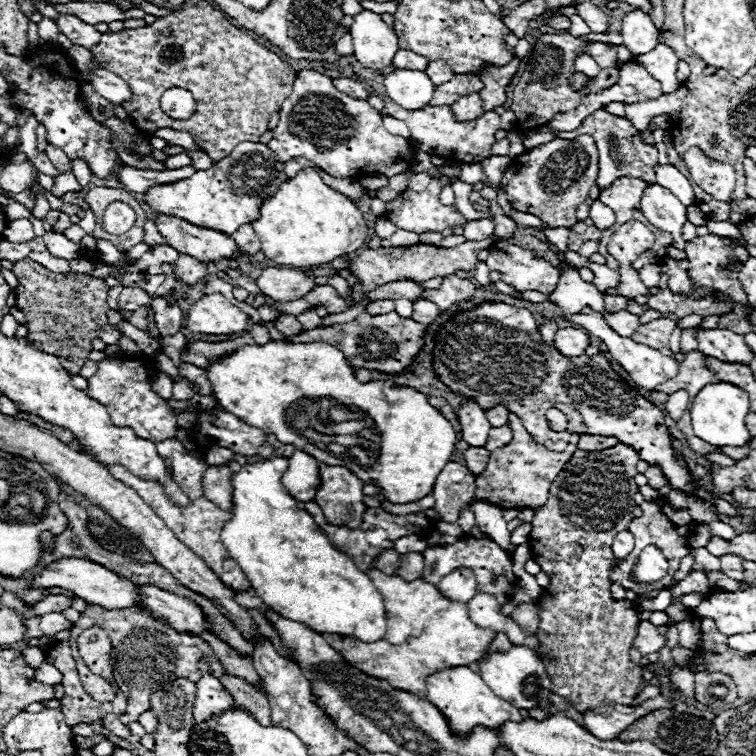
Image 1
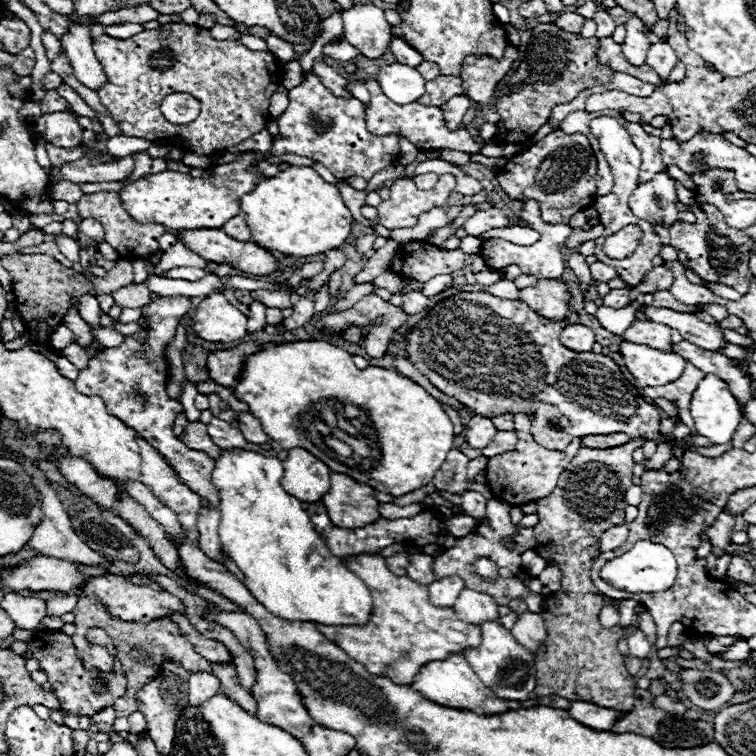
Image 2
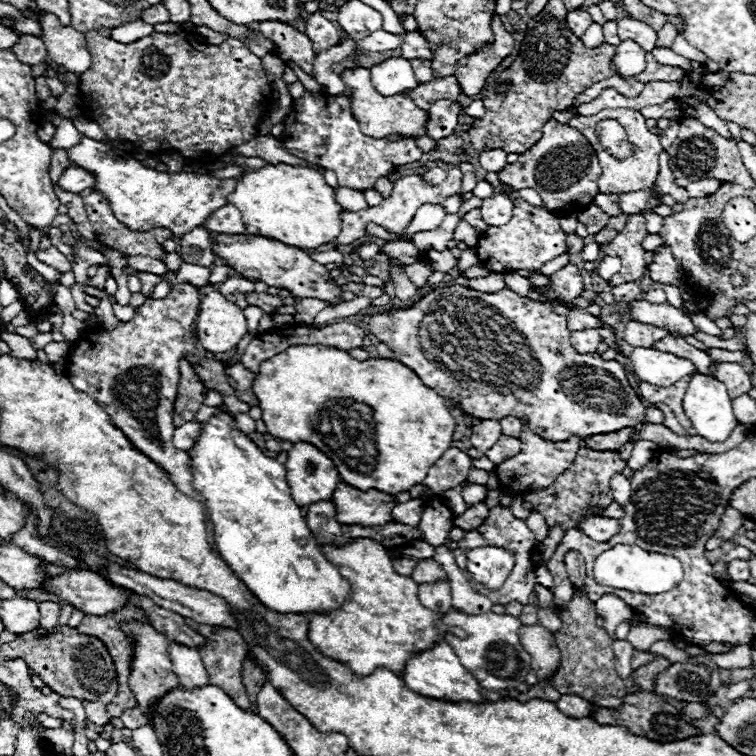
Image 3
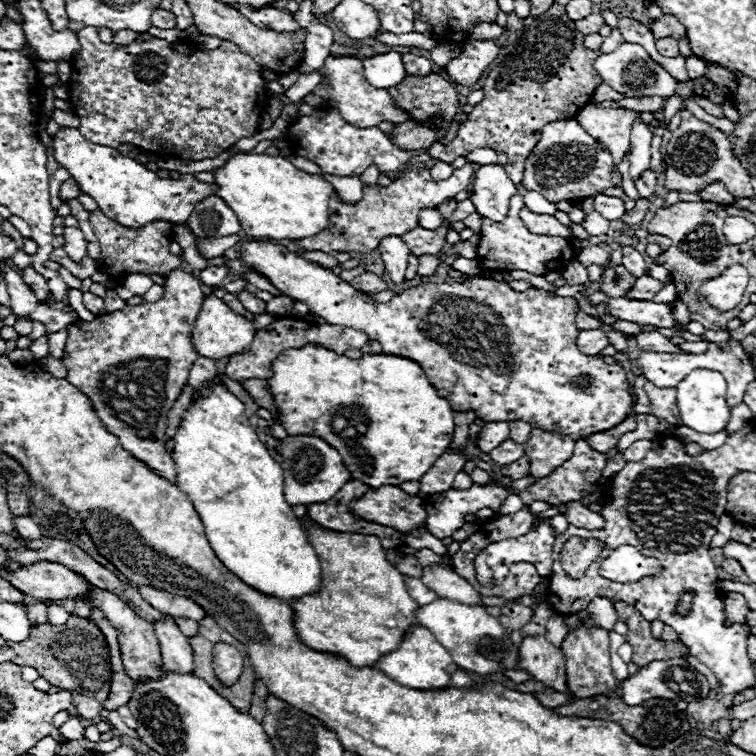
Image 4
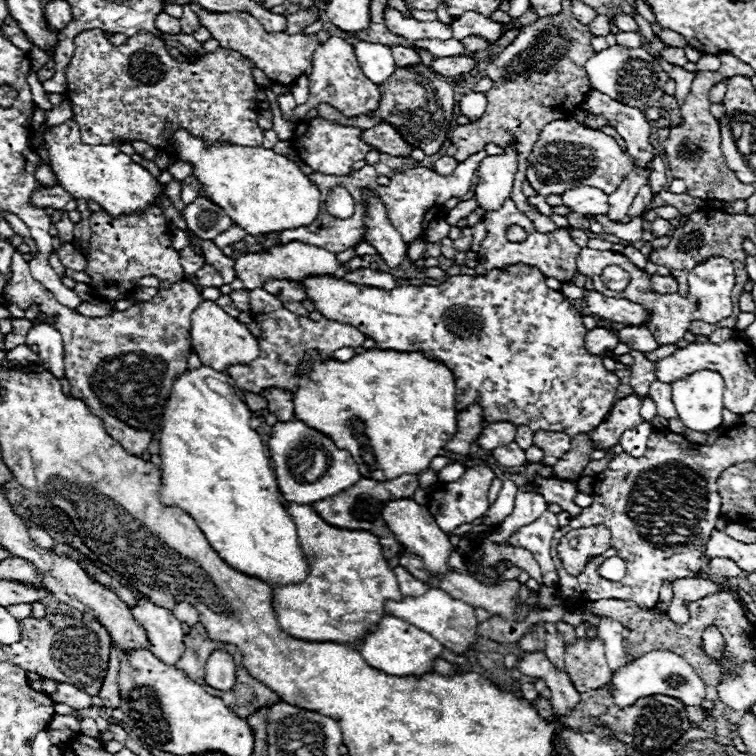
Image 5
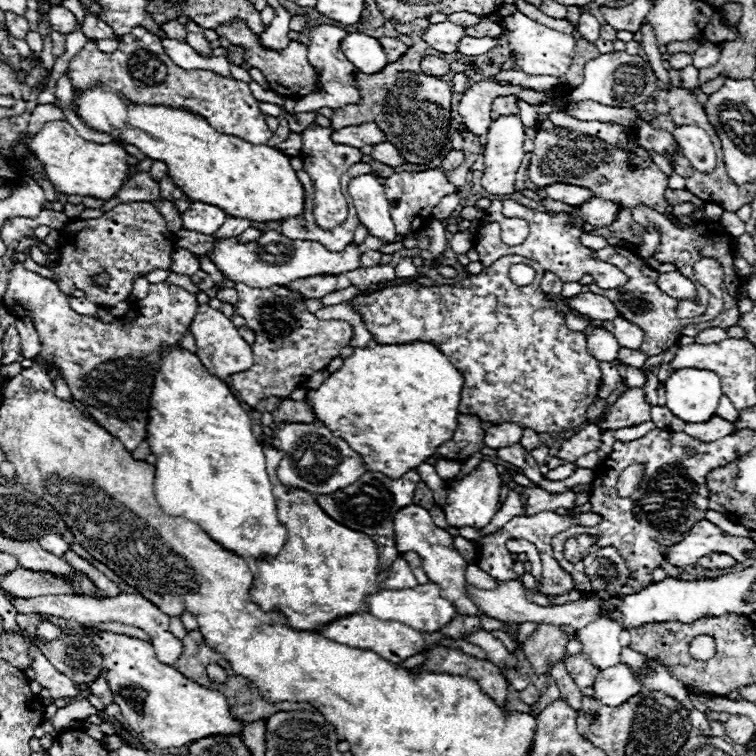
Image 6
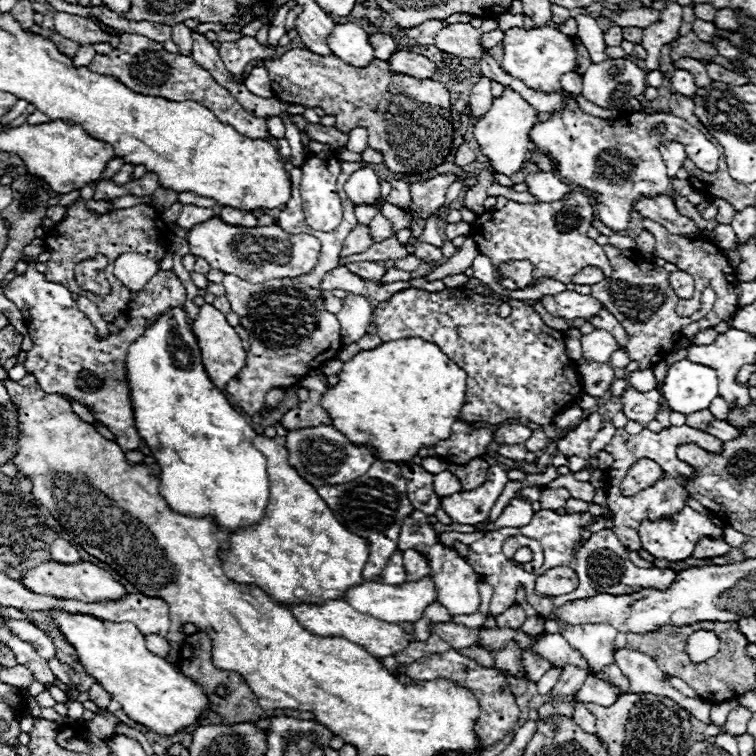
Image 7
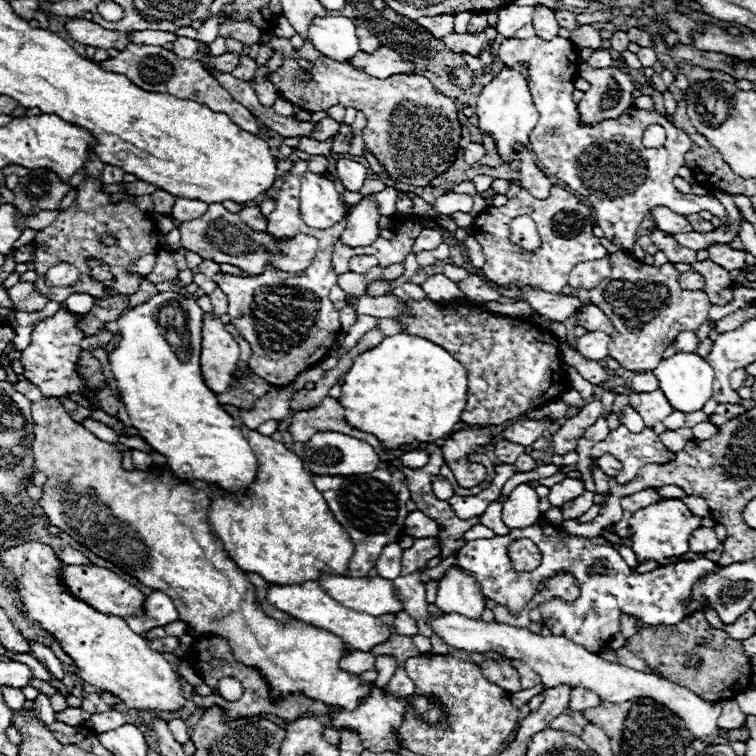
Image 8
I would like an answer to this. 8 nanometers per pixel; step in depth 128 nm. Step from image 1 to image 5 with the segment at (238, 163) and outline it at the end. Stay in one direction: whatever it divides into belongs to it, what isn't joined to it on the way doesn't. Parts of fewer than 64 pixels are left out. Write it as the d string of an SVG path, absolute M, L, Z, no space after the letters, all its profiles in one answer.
M68 120L58 126L50 126L44 142L48 144L50 152L50 166L56 172L60 186L72 194L72 198L84 198L98 202L112 218L120 218L120 214L134 214L144 212L148 206L154 206L156 198L168 198L158 178L154 178L146 168L132 162L130 156L122 154L116 146L98 144L90 146L80 140L80 130L74 120Z

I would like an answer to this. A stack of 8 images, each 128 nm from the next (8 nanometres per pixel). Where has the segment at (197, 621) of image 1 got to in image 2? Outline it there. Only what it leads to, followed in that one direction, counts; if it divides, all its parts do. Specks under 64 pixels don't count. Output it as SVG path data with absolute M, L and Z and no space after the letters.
M98 576L94 578L86 588L84 588L84 594L94 594L98 596L106 606L108 606L108 612L114 616L114 618L120 618L120 620L136 620L136 622L152 622L152 620L162 620L162 618L168 618L170 612L178 612L178 614L184 614L186 612L186 606L176 598L172 596L170 592L164 592L164 590L152 590L148 586L132 586L132 582L120 578L120 576Z

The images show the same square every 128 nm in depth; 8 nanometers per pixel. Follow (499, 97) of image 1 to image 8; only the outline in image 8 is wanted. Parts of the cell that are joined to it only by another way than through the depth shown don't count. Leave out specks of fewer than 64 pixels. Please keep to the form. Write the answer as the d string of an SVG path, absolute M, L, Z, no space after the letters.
M388 46L378 48L374 54L358 52L352 64L376 78L388 78L392 74L414 74L414 62L404 60L396 50Z

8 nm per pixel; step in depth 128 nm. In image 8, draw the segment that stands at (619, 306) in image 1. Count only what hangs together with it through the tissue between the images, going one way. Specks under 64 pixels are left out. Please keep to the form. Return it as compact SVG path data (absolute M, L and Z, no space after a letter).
M694 270L682 272L678 282L680 282L680 286L684 286L684 290L702 290L702 286L704 286L704 278Z

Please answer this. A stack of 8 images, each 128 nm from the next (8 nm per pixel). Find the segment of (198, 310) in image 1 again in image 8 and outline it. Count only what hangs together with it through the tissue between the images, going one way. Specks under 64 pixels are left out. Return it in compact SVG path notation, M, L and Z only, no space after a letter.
M206 312L202 322L202 374L208 388L216 394L226 392L240 358L238 342L220 322L216 312Z

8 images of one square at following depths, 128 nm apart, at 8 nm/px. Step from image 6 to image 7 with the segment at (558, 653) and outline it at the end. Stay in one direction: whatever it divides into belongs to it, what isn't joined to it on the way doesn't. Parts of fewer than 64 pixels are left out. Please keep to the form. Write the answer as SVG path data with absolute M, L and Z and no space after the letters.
M526 650L522 654L522 664L524 664L524 670L526 670L526 678L532 680L532 682L538 682L552 668L552 664L548 660L540 658L532 650Z

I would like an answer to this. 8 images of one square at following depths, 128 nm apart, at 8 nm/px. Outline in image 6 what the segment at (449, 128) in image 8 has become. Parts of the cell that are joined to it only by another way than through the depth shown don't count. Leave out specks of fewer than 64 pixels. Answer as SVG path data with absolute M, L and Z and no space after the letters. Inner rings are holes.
M418 18L412 22L408 22L407 24L400 24L395 20L391 20L394 27L398 32L404 34L412 39L413 45L408 48L408 52L398 60L398 62L392 62L392 64L388 64L382 72L378 72L378 74L362 74L362 72L358 72L358 86L360 86L360 94L362 94L362 102L360 104L356 104L356 106L344 106L344 108L340 108L336 114L334 114L334 130L340 130L340 128L344 128L344 126L348 126L348 124L364 124L364 122L376 122L382 130L384 130L384 134L388 136L388 142L392 142L398 150L402 150L400 154L408 160L408 162L412 162L412 164L428 164L432 158L436 158L440 152L442 152L442 148L444 148L444 144L448 142L448 126L450 126L450 98L452 98L452 90L442 90L442 98L440 98L440 78L434 78L434 76L426 76L426 74L422 74L422 70L420 70L420 60L424 58L424 50L428 48L428 44L426 42L422 42L420 40L420 36L422 36L422 32L424 32L428 26L430 25L428 19L426 18ZM240 20L224 22L224 24L220 24L220 28L214 28L214 32L220 38L226 36L234 46L240 46L244 50L244 58L266 76L266 80L270 82L270 88L274 92L278 92L282 96L290 96L290 98L302 98L302 96L314 92L314 88L316 88L316 74L314 74L314 68L310 66L310 62L306 58L306 52L308 52L306 44L290 40L290 44L284 50L264 50L260 46L258 36L248 28L246 22L240 22ZM424 108L428 108L428 110L440 110L440 112L402 112L402 110L424 110Z

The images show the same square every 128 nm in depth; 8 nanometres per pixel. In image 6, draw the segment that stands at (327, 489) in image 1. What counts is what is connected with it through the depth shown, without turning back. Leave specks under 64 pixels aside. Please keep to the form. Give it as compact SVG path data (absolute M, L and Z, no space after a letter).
M416 504L400 508L394 514L394 540L396 540L396 548L400 552L408 552L408 550L418 552L418 556L422 558L422 566L424 566L424 572L428 574L428 578L440 586L444 598L448 598L450 602L454 602L458 606L460 614L466 614L466 616L478 616L480 614L476 604L466 596L466 592L460 592L458 578L464 576L468 564L456 552L454 544L452 544L452 536L432 522L428 510L420 508Z

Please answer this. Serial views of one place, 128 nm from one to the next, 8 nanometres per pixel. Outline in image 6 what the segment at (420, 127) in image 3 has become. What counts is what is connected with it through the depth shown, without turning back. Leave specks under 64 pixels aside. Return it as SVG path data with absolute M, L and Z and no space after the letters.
M322 24L322 26L312 26L308 36L310 36L308 62L312 62L312 66L316 70L316 78L320 78L320 90L316 90L316 94L308 94L308 98L300 98L296 102L292 114L318 112L320 108L338 110L340 106L360 102L360 92L356 88L356 72L358 70L352 66L352 62L348 62L348 58L344 56L342 48L340 48L340 42L346 38L346 30L342 30L338 26Z

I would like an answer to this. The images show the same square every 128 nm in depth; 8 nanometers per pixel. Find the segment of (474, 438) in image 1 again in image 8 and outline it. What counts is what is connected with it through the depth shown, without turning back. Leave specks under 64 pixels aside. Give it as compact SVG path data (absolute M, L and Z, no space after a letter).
M518 420L518 422L510 424L508 428L504 428L502 438L516 442L516 444L522 444L522 446L532 446L532 442L542 436L542 432L548 428L548 424L552 424L552 420L546 420L546 422Z

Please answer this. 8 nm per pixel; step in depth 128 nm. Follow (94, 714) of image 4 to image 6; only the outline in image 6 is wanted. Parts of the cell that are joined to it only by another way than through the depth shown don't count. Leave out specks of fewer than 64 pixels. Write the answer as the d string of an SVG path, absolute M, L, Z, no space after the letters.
M30 648L30 654L34 656L32 670L36 672L36 682L40 682L46 690L50 690L52 698L64 698L64 700L74 700L82 694L78 684L74 684L70 678L66 678L62 672L58 672L36 648Z

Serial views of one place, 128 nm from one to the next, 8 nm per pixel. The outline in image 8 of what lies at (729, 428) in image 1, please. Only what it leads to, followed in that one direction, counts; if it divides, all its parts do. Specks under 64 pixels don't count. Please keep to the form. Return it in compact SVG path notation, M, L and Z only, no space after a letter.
M678 352L668 360L662 360L658 368L652 370L660 382L660 390L664 392L666 400L684 414L702 410L702 406L712 398L712 384L714 384L714 370L712 366L694 352Z

